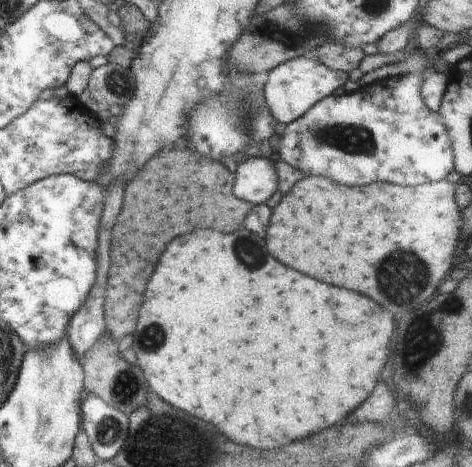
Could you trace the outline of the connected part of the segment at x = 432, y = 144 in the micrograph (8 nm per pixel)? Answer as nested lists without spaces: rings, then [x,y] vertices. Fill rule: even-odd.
[[[421,72],[398,75],[342,96],[330,95],[314,104],[299,120],[288,123],[280,137],[278,153],[283,162],[304,176],[328,176],[346,186],[364,186],[370,182],[390,182],[400,186],[418,186],[446,178],[452,168],[452,141],[444,128],[442,115],[434,114],[421,99]]]

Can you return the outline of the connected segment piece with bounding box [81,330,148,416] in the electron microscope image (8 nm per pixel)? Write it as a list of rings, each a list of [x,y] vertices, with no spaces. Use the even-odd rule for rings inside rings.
[[[106,330],[99,336],[99,339],[92,344],[88,352],[84,355],[82,374],[84,374],[84,388],[105,400],[106,404],[113,406],[125,413],[127,416],[142,408],[148,396],[148,384],[142,376],[142,370],[137,364],[130,364],[118,350],[119,342],[115,341]]]

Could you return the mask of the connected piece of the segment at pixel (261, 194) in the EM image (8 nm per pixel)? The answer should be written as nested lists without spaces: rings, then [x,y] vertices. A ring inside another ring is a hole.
[[[246,157],[238,163],[233,194],[252,205],[267,204],[278,188],[277,174],[266,158]]]

